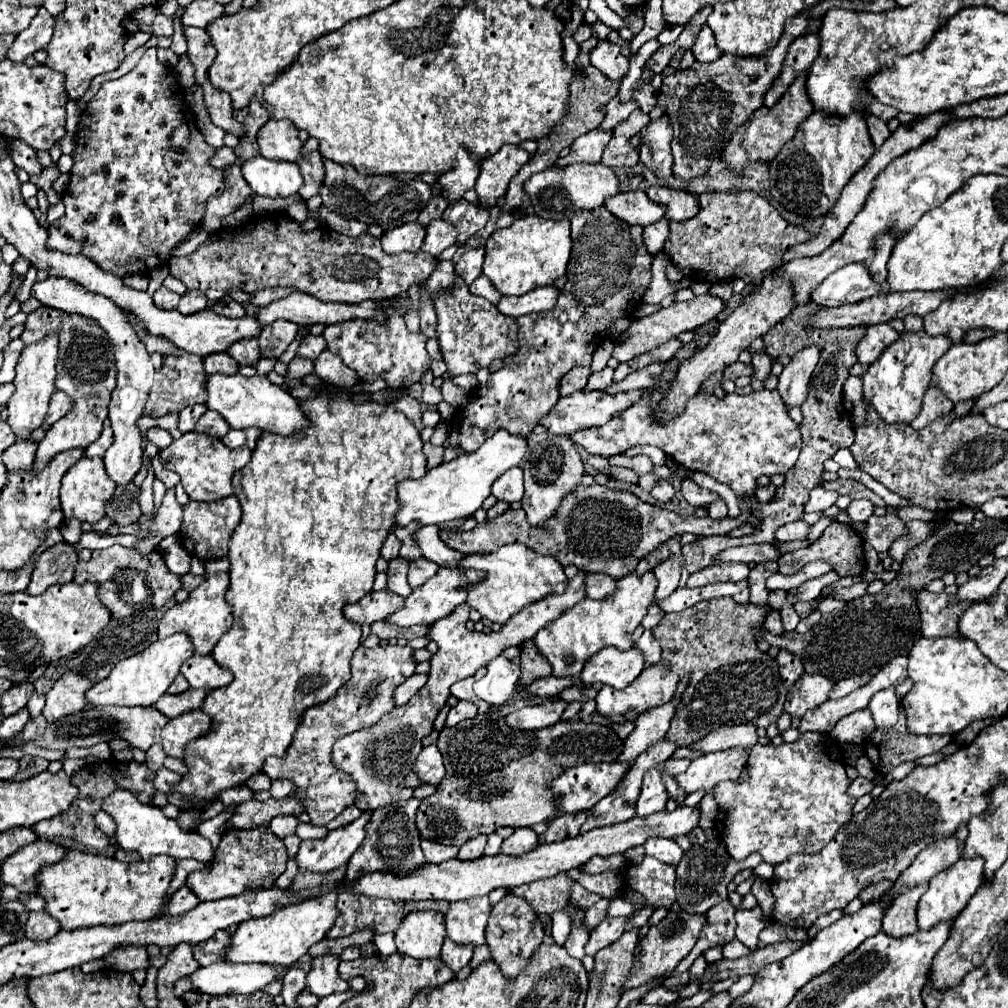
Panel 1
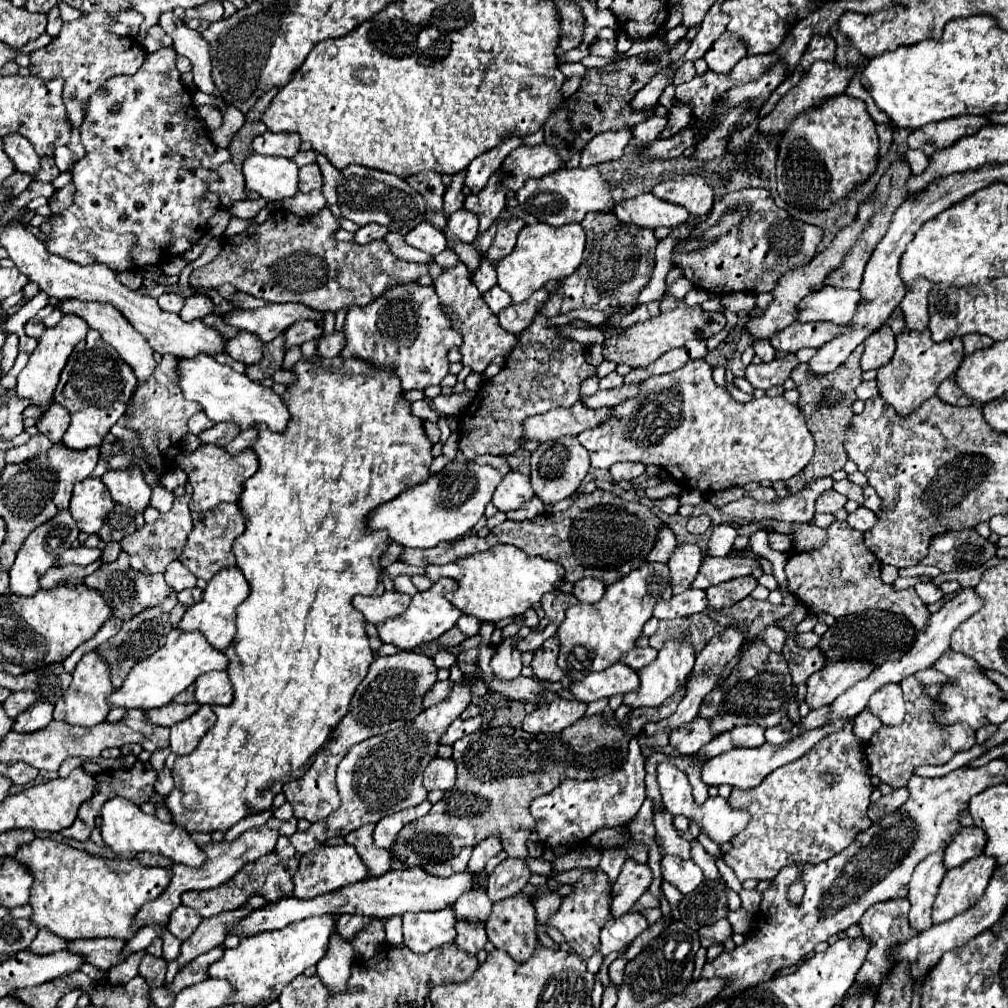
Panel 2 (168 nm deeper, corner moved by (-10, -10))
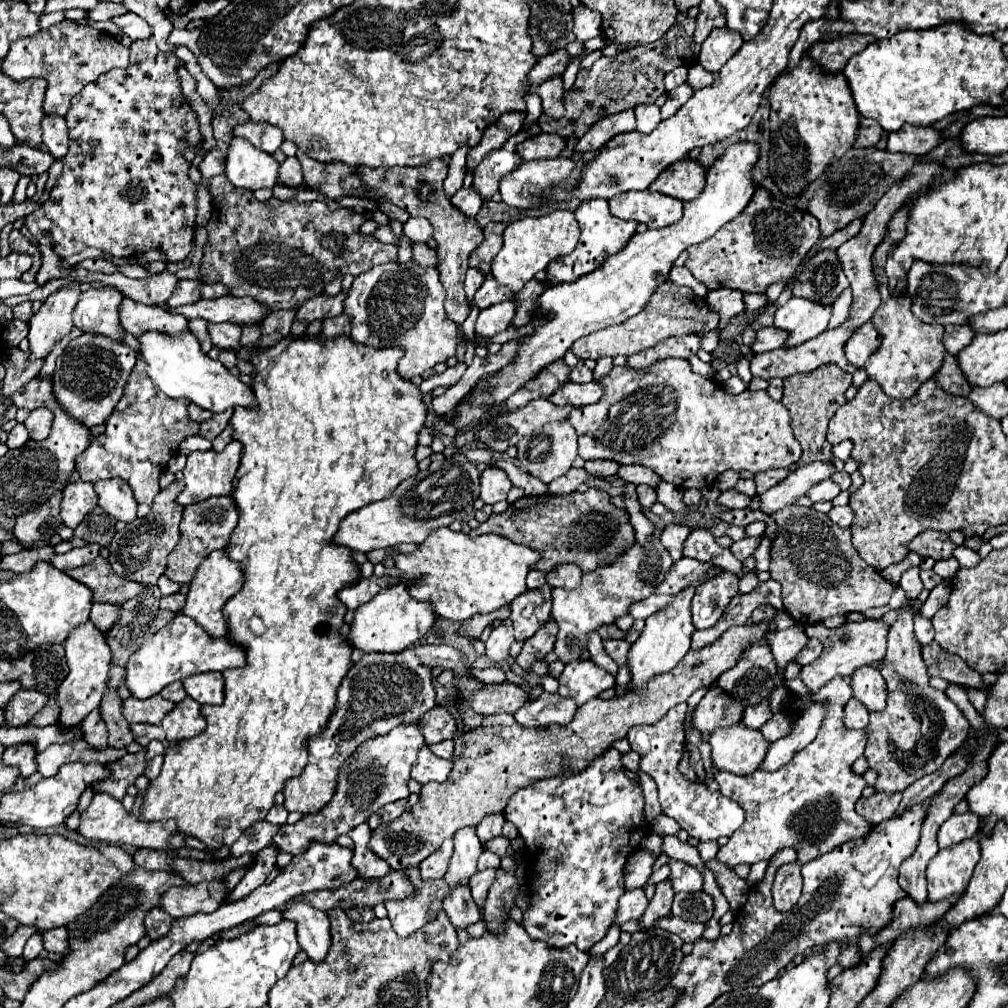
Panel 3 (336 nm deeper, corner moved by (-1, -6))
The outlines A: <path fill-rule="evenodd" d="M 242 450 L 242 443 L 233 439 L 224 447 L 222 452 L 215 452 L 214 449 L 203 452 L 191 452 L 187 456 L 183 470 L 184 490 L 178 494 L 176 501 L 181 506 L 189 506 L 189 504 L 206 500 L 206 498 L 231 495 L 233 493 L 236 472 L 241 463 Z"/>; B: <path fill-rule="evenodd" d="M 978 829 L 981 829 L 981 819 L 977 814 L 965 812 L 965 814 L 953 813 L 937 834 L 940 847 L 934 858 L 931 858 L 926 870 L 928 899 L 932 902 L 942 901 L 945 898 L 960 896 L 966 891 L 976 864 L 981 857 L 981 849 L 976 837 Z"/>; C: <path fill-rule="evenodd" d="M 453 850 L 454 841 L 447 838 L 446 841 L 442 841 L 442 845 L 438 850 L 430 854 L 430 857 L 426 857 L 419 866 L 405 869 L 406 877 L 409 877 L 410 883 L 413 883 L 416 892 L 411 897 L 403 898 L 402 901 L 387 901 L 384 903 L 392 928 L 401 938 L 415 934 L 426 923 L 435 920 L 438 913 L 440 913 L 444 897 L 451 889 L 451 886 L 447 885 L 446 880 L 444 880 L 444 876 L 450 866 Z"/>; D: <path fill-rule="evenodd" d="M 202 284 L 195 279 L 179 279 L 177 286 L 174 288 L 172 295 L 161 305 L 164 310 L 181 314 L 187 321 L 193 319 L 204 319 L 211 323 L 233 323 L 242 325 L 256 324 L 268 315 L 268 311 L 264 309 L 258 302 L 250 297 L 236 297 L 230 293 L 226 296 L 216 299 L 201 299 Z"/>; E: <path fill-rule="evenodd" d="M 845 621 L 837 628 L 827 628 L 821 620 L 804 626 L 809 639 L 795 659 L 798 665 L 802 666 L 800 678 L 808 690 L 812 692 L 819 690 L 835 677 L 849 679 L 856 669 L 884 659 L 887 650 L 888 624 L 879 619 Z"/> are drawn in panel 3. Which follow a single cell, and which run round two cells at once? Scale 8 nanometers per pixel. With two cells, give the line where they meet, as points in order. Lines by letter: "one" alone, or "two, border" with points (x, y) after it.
A: one
B: two, border (975, 836), (957, 843), (940, 849)
C: two, border (419, 866), (418, 872), (424, 878), (432, 880), (443, 877)
D: two, border (200, 299), (189, 304), (178, 305), (175, 308), (170, 308), (167, 303)
E: two, border (809, 637), (815, 637), (821, 643), (822, 649), (811, 662), (802, 666)

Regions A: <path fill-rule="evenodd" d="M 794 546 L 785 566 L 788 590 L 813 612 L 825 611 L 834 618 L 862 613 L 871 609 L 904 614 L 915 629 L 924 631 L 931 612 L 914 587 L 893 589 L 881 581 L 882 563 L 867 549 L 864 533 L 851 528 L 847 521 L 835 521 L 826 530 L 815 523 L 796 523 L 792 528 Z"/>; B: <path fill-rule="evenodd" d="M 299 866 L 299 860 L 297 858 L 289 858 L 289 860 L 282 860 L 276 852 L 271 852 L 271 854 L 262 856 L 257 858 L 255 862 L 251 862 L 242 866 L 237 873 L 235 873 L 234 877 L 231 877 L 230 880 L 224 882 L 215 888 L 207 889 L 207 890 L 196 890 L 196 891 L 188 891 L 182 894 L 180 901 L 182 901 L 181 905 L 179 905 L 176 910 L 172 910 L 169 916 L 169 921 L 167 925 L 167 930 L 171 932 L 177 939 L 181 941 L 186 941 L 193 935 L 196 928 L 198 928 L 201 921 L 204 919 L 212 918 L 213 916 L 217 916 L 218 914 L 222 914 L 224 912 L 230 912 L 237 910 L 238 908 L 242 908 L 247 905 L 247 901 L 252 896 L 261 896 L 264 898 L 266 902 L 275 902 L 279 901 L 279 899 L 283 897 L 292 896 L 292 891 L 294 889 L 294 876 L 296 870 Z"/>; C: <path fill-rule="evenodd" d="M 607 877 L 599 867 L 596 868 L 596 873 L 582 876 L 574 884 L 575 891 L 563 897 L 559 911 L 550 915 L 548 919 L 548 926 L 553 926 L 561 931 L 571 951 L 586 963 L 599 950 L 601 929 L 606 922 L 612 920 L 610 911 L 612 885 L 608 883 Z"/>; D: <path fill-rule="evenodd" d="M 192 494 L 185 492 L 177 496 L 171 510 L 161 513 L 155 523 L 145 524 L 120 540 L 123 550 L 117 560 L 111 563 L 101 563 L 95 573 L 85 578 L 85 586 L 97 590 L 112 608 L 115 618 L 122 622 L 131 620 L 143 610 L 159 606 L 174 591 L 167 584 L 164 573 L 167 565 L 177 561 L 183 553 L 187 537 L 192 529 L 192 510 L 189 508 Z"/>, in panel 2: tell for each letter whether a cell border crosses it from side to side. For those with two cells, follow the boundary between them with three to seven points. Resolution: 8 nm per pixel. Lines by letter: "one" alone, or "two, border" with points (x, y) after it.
A: two, border (826, 530), (826, 541), (818, 548), (792, 552)
B: two, border (181, 903), (189, 905), (204, 918)
C: one
D: two, border (123, 552), (127, 555), (129, 565), (139, 572), (148, 574), (163, 573)

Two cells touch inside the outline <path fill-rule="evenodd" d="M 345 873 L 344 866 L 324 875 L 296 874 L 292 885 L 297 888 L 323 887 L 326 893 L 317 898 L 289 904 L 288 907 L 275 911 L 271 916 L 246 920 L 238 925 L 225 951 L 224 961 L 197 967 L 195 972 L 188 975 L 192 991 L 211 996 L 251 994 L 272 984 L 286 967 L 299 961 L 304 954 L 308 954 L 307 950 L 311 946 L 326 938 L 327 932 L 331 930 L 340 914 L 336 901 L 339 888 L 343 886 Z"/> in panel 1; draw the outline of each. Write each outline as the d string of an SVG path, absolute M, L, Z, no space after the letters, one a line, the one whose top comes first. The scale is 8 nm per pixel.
M344 866L337 868L336 871L324 873L324 875L296 874L292 885L297 888L323 887L326 889L326 893L317 898L289 904L288 907L275 911L271 916L246 920L238 925L231 936L228 949L225 951L224 961L279 965L284 968L299 961L304 954L308 954L307 950L311 946L326 938L327 932L335 924L335 920L340 914L336 901L339 888L343 886L345 873L346 867Z
M222 961L197 967L188 980L192 991L200 995L251 994L272 984L284 969L279 965Z

